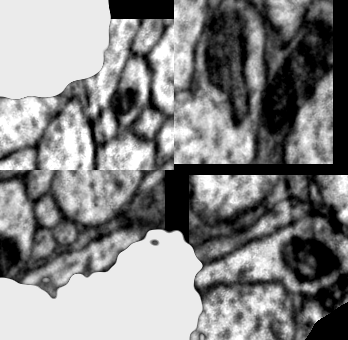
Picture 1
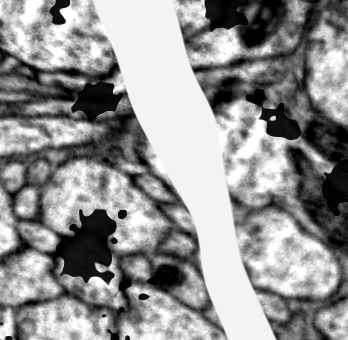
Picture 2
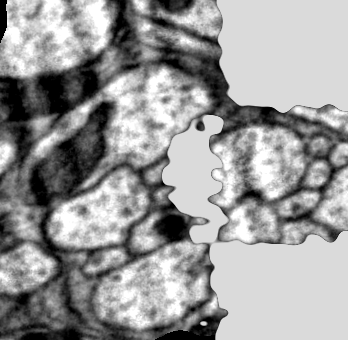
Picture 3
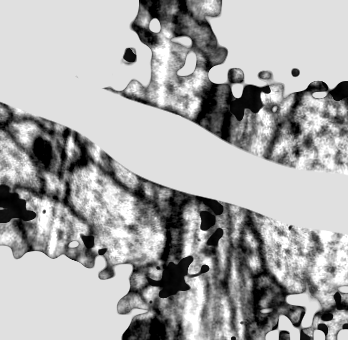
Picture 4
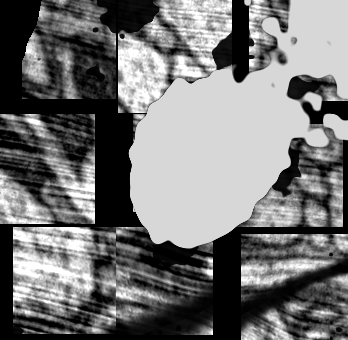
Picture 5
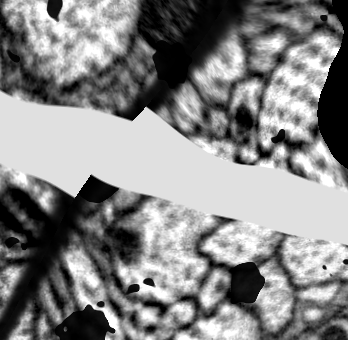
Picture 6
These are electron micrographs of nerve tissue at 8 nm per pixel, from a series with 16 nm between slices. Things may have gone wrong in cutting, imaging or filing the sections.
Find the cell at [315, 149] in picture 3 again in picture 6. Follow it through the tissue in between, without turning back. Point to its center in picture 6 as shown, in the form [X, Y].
[148, 316]

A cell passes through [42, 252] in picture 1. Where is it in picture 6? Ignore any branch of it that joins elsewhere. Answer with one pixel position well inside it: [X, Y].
[156, 339]

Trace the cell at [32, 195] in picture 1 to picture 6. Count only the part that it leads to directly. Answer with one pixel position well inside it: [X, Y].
[215, 291]

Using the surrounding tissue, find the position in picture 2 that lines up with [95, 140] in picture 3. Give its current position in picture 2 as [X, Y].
[308, 185]

